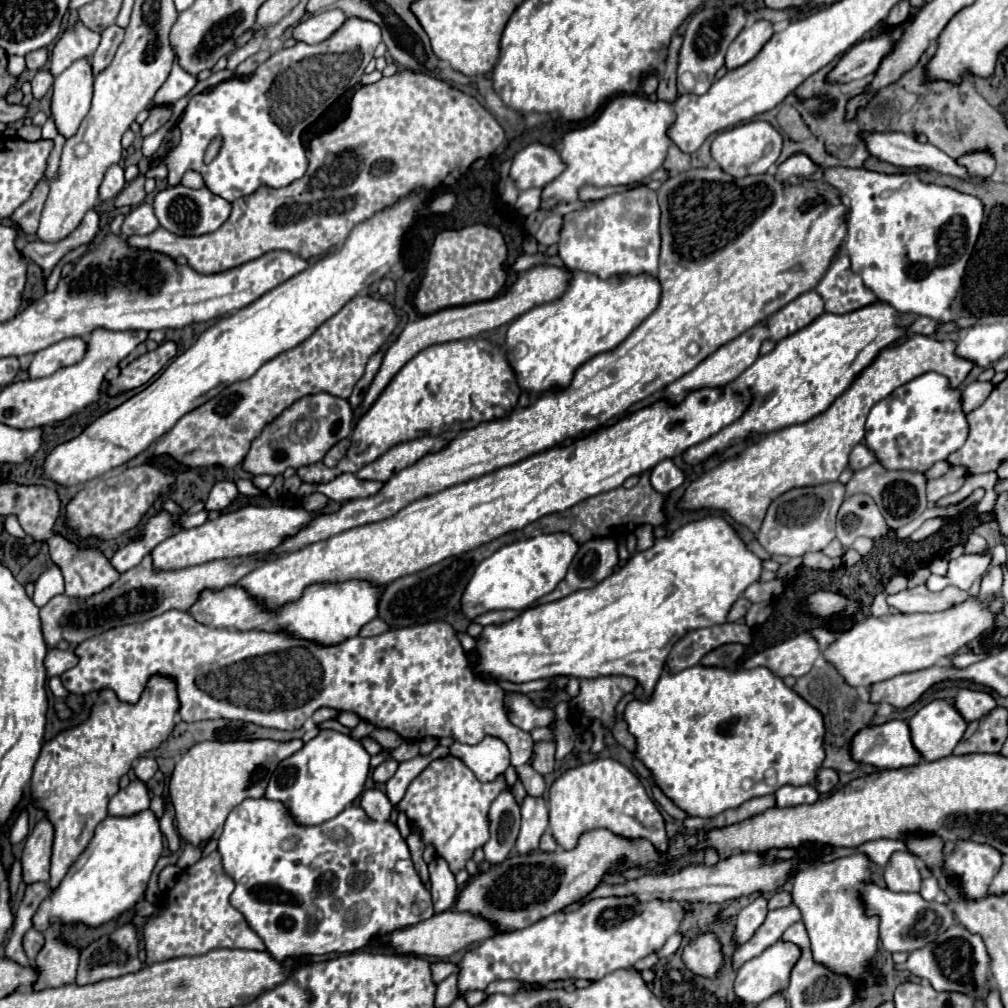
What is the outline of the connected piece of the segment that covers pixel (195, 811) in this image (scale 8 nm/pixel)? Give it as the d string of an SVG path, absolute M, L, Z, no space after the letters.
M207 740L189 748L175 764L169 780L179 836L193 846L203 846L207 840L217 838L229 812L245 798L261 798L277 764L303 744L301 740Z

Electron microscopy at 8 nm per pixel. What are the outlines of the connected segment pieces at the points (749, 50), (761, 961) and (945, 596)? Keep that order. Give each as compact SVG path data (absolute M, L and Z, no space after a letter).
M757 20L757 22L751 22L749 26L745 26L727 50L725 68L735 70L735 68L747 64L749 60L753 60L757 56L757 52L765 46L765 42L771 38L771 34L773 34L773 26L765 20Z
M777 942L769 946L763 954L751 958L739 968L735 978L735 996L757 1004L787 988L791 968L799 954L799 948L789 942Z
M921 584L915 588L905 588L897 594L887 594L887 604L899 612L939 612L963 602L967 596L967 592L955 586L949 586L943 592L933 594Z

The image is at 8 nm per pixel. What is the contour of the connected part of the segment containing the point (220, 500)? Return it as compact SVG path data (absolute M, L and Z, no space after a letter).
M217 482L207 498L207 504L205 508L209 512L219 512L219 510L225 510L235 498L237 498L237 486L233 482Z

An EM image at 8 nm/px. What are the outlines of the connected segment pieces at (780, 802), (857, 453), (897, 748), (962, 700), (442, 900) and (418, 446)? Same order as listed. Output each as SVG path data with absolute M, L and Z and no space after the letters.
M785 784L777 792L777 806L799 806L799 804L813 804L819 798L819 792L815 790L813 784L805 786L791 786Z
M857 444L849 456L849 468L857 472L861 468L867 468L875 460L877 460L877 456L873 456L873 452L869 452L869 448L865 448L865 444Z
M903 720L857 732L851 740L851 754L857 762L877 768L907 768L923 762L921 752L911 742L911 728Z
M963 688L955 696L955 708L961 712L961 716L967 722L979 720L981 716L989 714L995 706L997 706L995 698L989 696L989 692L985 692L985 690L969 690L969 688Z
M441 856L429 862L429 880L431 880L431 896L435 912L449 910L457 896L457 884L453 872L449 870L449 864Z
M423 436L417 440L397 444L391 450L387 450L383 456L379 456L375 462L363 466L357 472L357 478L385 482L387 478L391 478L399 470L415 464L421 456L425 456L429 452L437 452L443 444L445 444L443 438L431 438L431 436Z

